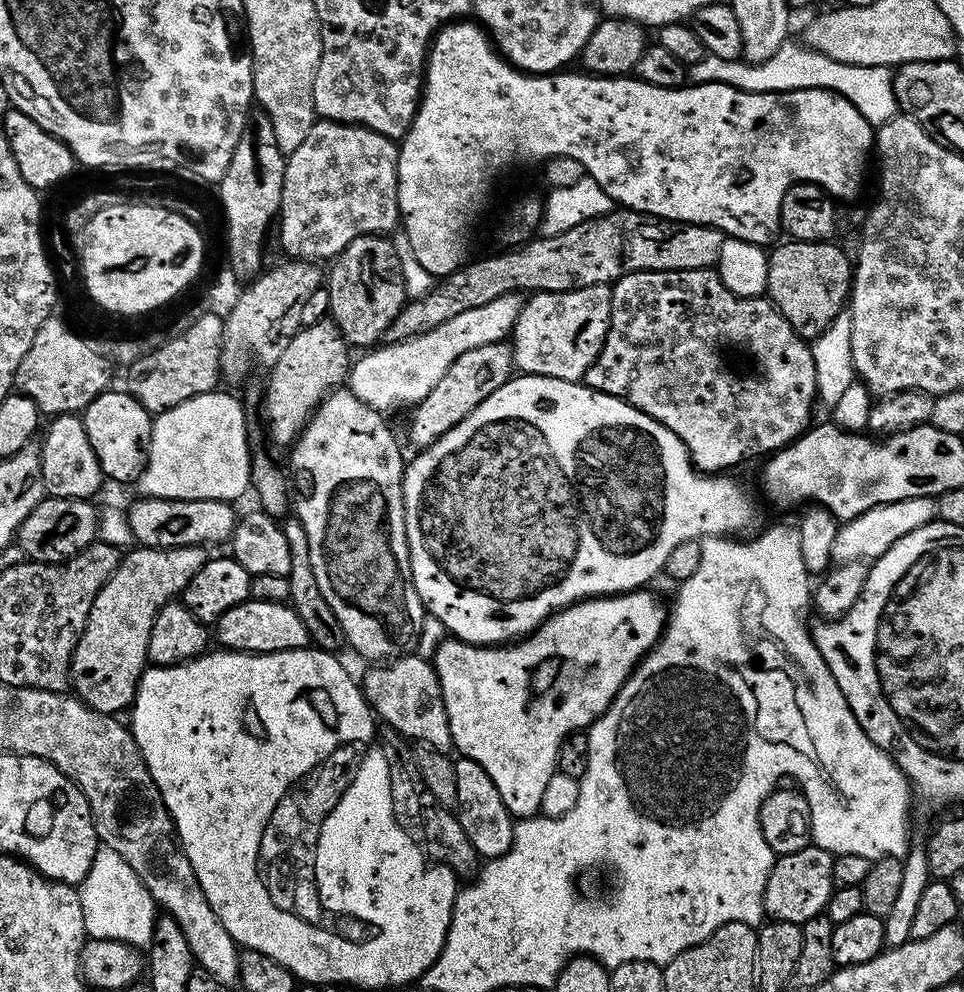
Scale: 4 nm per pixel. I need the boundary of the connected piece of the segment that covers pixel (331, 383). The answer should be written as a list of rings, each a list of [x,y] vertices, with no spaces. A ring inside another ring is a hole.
[[[331,318],[314,322],[314,326],[300,327],[294,338],[290,338],[290,346],[278,354],[278,362],[271,364],[268,390],[262,394],[262,409],[268,419],[268,432],[274,443],[285,446],[295,444],[296,437],[320,401],[347,381],[350,371],[348,352],[350,345],[336,321]]]

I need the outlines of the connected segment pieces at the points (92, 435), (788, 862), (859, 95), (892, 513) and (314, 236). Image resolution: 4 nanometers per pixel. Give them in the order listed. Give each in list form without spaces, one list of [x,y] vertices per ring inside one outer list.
[[[109,390],[94,398],[94,402],[90,402],[90,406],[82,413],[82,419],[86,426],[86,438],[90,438],[90,446],[94,446],[94,454],[98,454],[100,469],[104,471],[105,477],[109,481],[139,481],[148,461],[153,413],[146,411],[131,392]]]
[[[808,843],[802,850],[785,852],[777,855],[771,861],[767,876],[764,877],[766,890],[764,891],[764,915],[773,920],[782,922],[794,922],[803,925],[810,918],[821,915],[827,909],[828,899],[832,897],[832,861],[833,853],[827,848],[819,848],[818,845]]]
[[[786,42],[762,63],[718,58],[706,54],[701,62],[689,65],[686,76],[692,84],[724,84],[744,92],[787,92],[790,89],[824,88],[839,93],[864,115],[873,126],[884,124],[897,115],[898,105],[892,89],[892,72],[888,68],[863,68],[857,64],[839,63],[799,43]]]
[[[930,496],[918,498],[906,498],[898,502],[890,502],[882,506],[874,506],[858,518],[843,521],[836,529],[834,546],[832,547],[832,559],[836,562],[845,560],[875,561],[877,556],[886,554],[894,542],[906,538],[914,530],[933,523],[937,519],[937,501]]]
[[[317,119],[316,125],[310,130],[310,134],[306,134],[306,139],[298,145],[298,150],[287,153],[284,161],[284,185],[282,186],[278,228],[280,224],[280,244],[288,251],[287,255],[293,260],[331,262],[340,255],[342,250],[346,250],[346,246],[350,246],[350,242],[354,242],[354,238],[359,236],[383,236],[397,231],[398,225],[401,223],[400,207],[398,206],[399,157],[400,149],[397,141],[391,140],[389,136],[383,136],[369,128],[363,128],[361,124],[342,124],[339,120]]]

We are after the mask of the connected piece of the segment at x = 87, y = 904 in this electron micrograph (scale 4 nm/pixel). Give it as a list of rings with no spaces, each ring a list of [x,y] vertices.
[[[103,846],[97,847],[94,862],[78,886],[78,891],[84,915],[84,931],[91,939],[117,940],[131,944],[137,950],[147,949],[152,943],[158,905],[138,874],[126,866],[126,858],[122,858],[122,854],[114,854],[114,850]]]

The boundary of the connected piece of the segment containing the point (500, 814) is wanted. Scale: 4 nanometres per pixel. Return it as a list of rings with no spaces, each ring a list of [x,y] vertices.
[[[463,758],[456,760],[454,778],[458,778],[458,798],[454,811],[458,822],[462,822],[462,830],[466,830],[466,838],[470,838],[470,846],[474,846],[477,857],[490,861],[505,856],[514,842],[516,824],[506,802],[502,802],[502,794],[498,794],[498,786],[494,786],[490,774],[486,774],[478,762]]]

